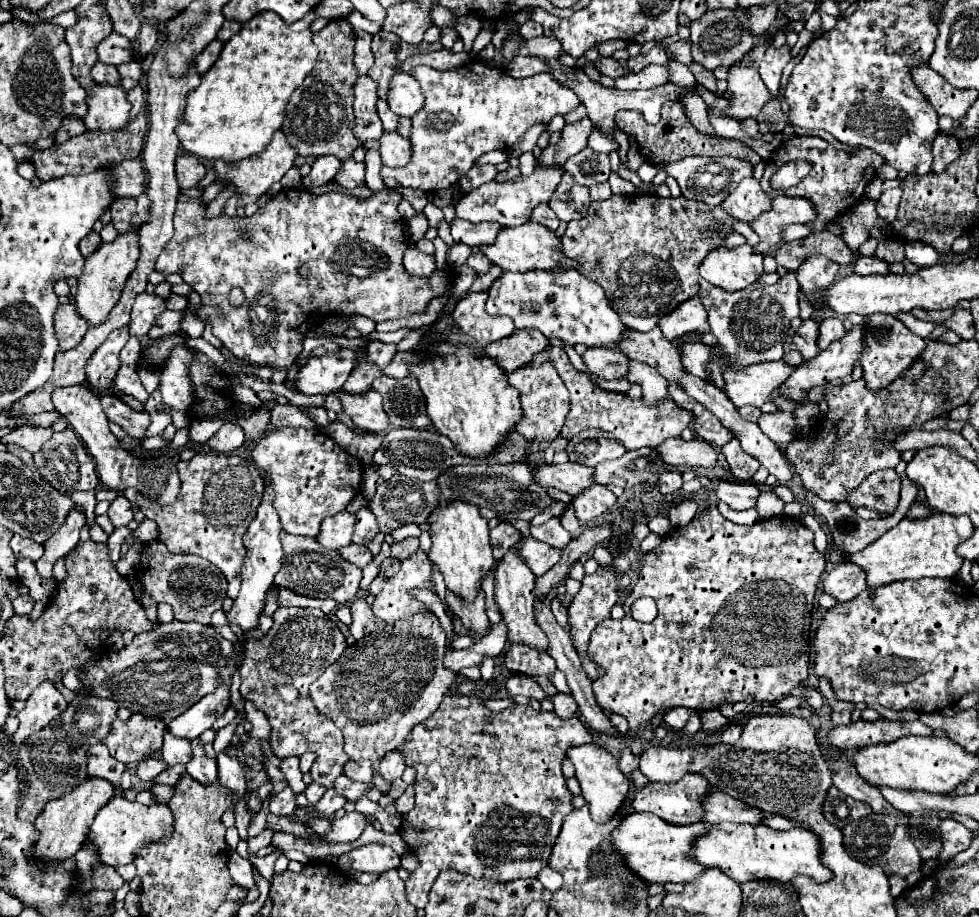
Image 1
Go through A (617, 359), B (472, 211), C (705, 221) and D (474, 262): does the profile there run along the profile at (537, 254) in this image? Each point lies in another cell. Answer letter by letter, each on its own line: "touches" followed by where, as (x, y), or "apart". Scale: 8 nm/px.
A: apart
B: touches (515, 226)
C: touches (567, 256)
D: touches (486, 256)

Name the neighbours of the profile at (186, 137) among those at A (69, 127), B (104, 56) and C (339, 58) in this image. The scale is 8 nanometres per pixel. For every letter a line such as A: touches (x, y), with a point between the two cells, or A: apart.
A: apart
B: apart
C: touches (303, 80)

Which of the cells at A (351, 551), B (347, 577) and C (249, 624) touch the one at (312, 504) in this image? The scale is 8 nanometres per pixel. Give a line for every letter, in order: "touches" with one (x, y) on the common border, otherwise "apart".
A: apart
B: touches (297, 534)
C: touches (274, 507)

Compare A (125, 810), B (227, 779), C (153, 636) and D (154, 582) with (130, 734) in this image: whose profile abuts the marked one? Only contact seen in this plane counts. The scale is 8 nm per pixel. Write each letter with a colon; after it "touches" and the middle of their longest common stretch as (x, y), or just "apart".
A: apart
B: apart
C: touches (151, 717)
D: apart

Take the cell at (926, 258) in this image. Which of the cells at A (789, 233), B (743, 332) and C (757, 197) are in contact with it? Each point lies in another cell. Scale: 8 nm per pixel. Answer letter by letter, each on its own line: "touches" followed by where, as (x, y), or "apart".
A: apart
B: apart
C: apart

